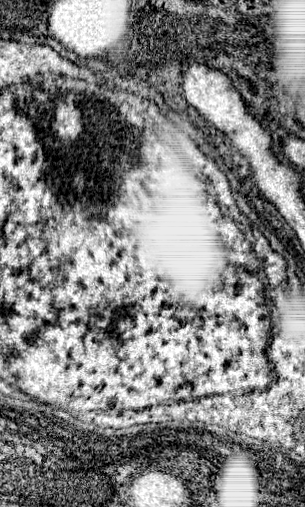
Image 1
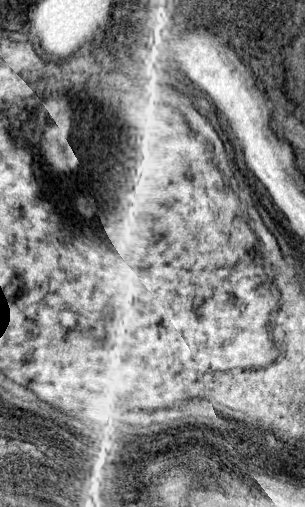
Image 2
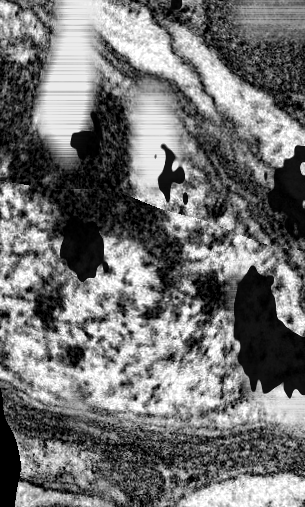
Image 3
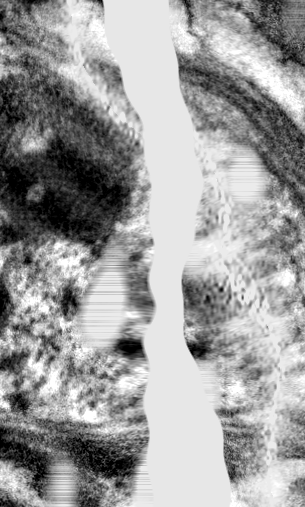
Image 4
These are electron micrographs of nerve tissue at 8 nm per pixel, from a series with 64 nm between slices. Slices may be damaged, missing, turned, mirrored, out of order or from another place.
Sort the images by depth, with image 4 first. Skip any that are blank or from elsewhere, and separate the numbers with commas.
4, 3, 2, 1

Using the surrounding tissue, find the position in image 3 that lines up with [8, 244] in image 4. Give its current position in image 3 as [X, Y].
[57, 239]

